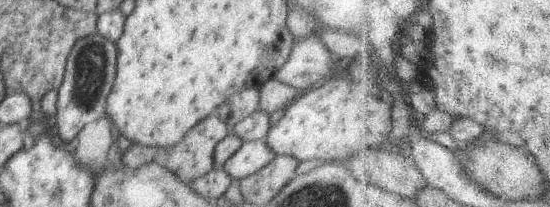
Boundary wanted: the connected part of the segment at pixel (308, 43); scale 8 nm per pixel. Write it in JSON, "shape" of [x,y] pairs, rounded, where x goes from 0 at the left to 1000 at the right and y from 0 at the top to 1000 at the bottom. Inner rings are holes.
{"shape":[[[580,150],[573,169],[560,174],[535,208],[518,309],[513,309],[498,348],[495,382],[504,382],[515,406],[531,415],[540,440],[571,420],[609,362],[602,333],[604,280],[613,295],[613,280],[605,275],[585,208]]]}

